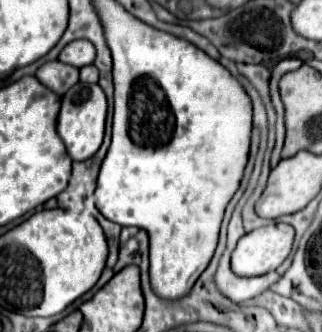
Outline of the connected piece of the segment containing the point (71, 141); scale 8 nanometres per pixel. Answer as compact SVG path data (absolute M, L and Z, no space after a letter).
M76 83L72 89L66 91L66 95L62 97L56 129L72 161L86 161L100 149L104 137L104 121L106 121L106 95L98 83L96 85Z

